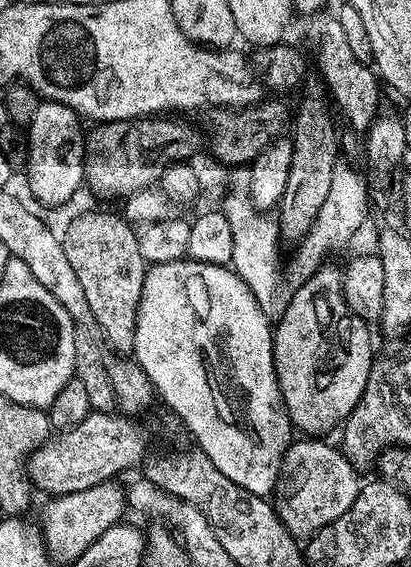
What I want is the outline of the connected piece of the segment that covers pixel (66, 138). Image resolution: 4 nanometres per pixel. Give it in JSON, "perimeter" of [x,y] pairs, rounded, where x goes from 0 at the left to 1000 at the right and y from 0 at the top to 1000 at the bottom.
{"perimeter":[[[119,176],[95,178],[85,203],[68,217],[73,228],[73,302],[63,314],[92,356],[112,363],[146,363],[165,354],[209,312],[209,254],[202,210],[173,187]]]}

